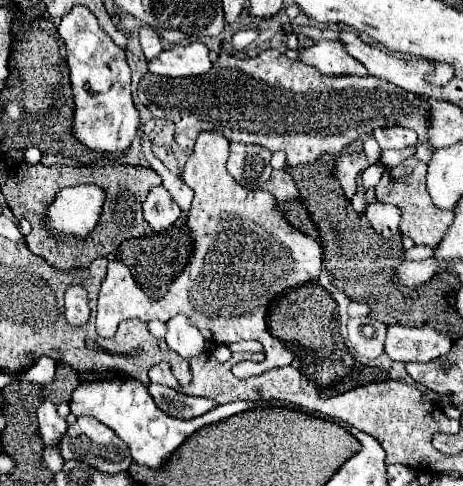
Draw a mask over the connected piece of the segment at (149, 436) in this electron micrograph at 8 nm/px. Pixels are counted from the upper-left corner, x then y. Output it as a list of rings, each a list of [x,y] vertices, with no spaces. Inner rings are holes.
[[[123,380],[123,382],[91,382],[91,384],[81,384],[75,388],[75,392],[71,394],[71,412],[75,416],[93,416],[97,418],[101,424],[109,426],[113,432],[117,432],[117,436],[129,446],[131,450],[131,458],[137,464],[143,466],[151,466],[151,468],[161,468],[167,458],[199,428],[209,426],[213,422],[225,420],[233,414],[239,414],[247,408],[251,408],[251,402],[229,402],[229,404],[221,404],[215,406],[213,410],[191,418],[191,420],[177,420],[171,418],[169,414],[165,414],[163,410],[159,410],[151,398],[151,394],[147,392],[147,386],[143,386],[139,380]]]

